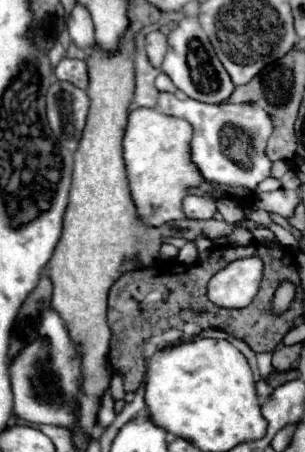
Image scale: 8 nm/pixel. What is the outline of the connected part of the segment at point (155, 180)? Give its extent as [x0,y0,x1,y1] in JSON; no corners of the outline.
[124,108,248,226]

